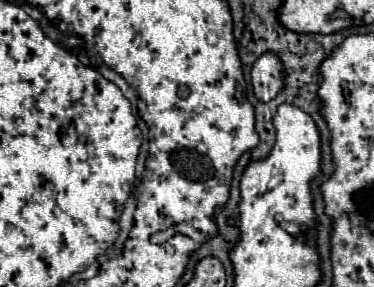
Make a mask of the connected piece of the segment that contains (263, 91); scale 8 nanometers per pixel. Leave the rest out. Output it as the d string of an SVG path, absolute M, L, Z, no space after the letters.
M273 52L263 54L251 68L251 84L255 98L261 102L273 100L283 88L283 72L281 62Z

